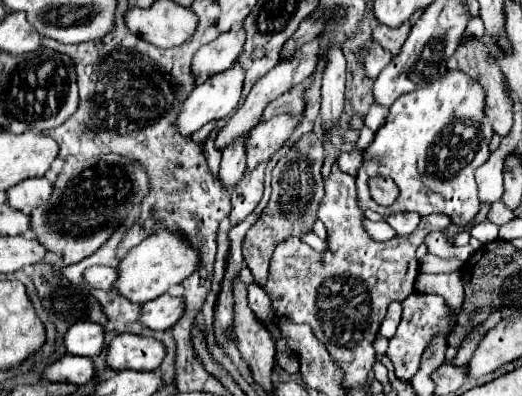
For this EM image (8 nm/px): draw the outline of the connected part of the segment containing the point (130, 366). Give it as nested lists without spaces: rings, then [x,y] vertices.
[[[119,334],[107,346],[105,366],[109,370],[157,370],[165,356],[165,346],[155,338],[143,338],[137,334]]]

